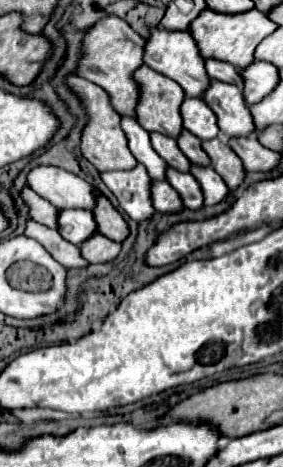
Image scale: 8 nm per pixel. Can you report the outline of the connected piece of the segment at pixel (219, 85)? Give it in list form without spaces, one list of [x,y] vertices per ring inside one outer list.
[[[210,79],[210,85],[204,91],[202,99],[218,117],[222,137],[246,137],[252,133],[254,119],[250,117],[250,109],[246,107],[242,89],[238,85]]]

